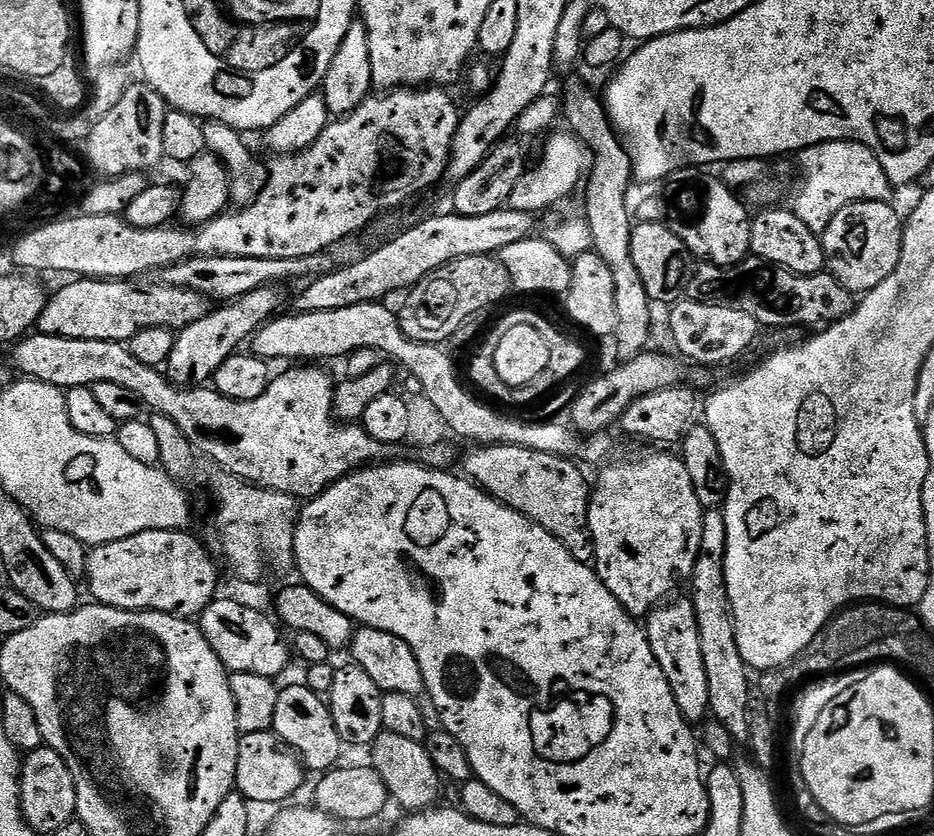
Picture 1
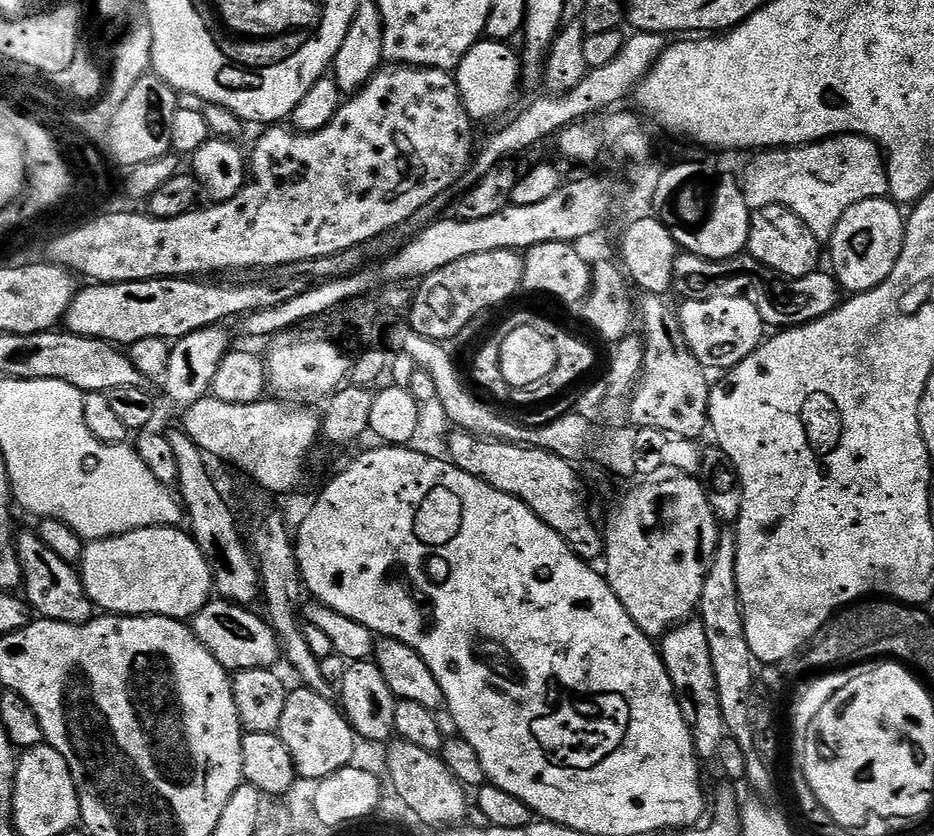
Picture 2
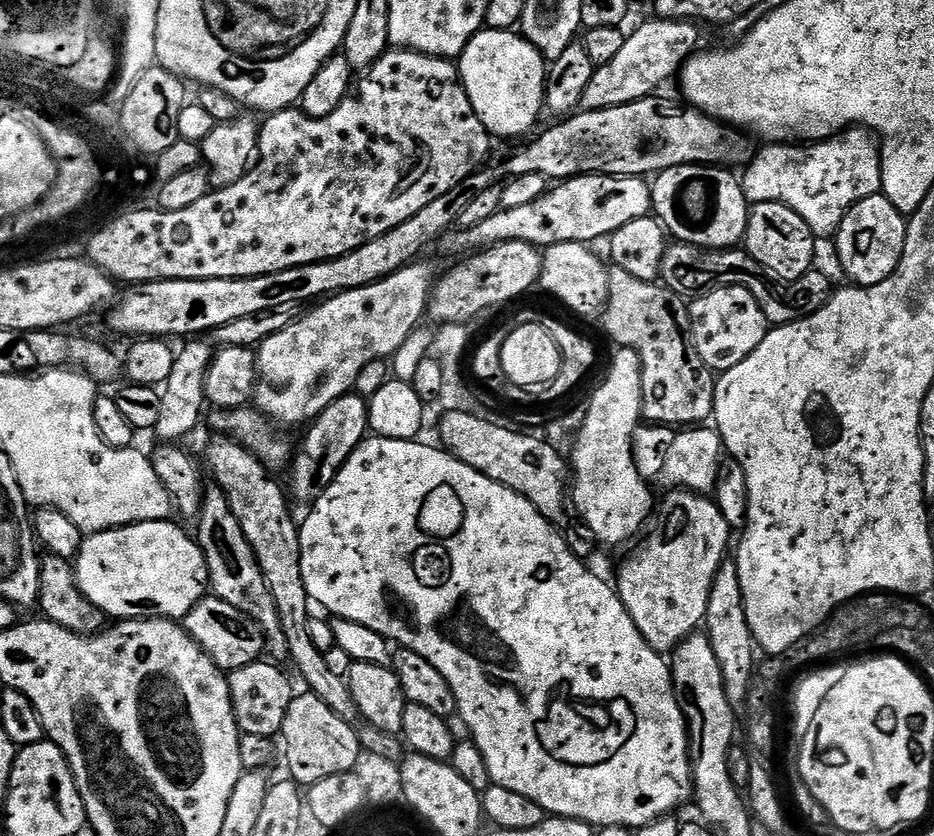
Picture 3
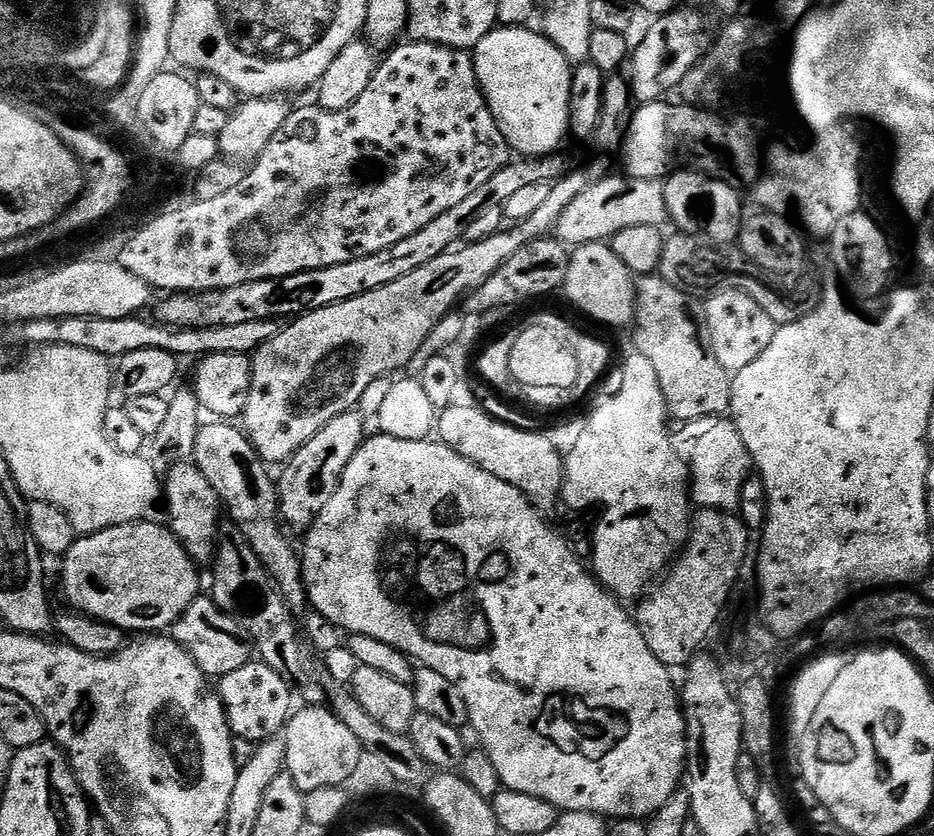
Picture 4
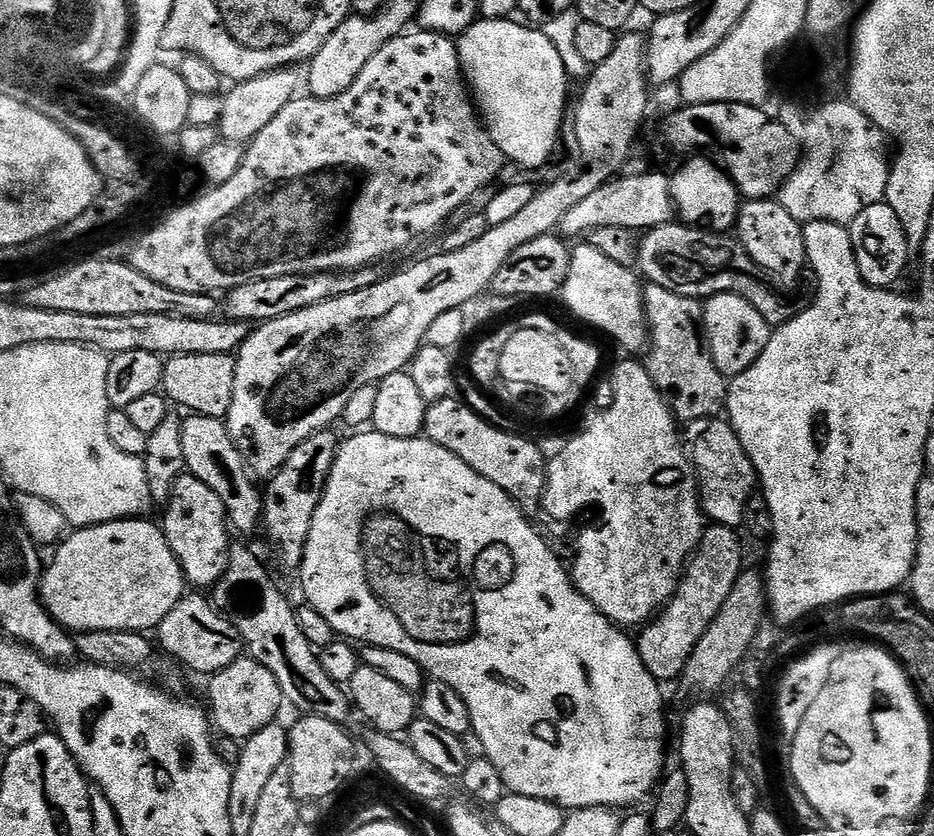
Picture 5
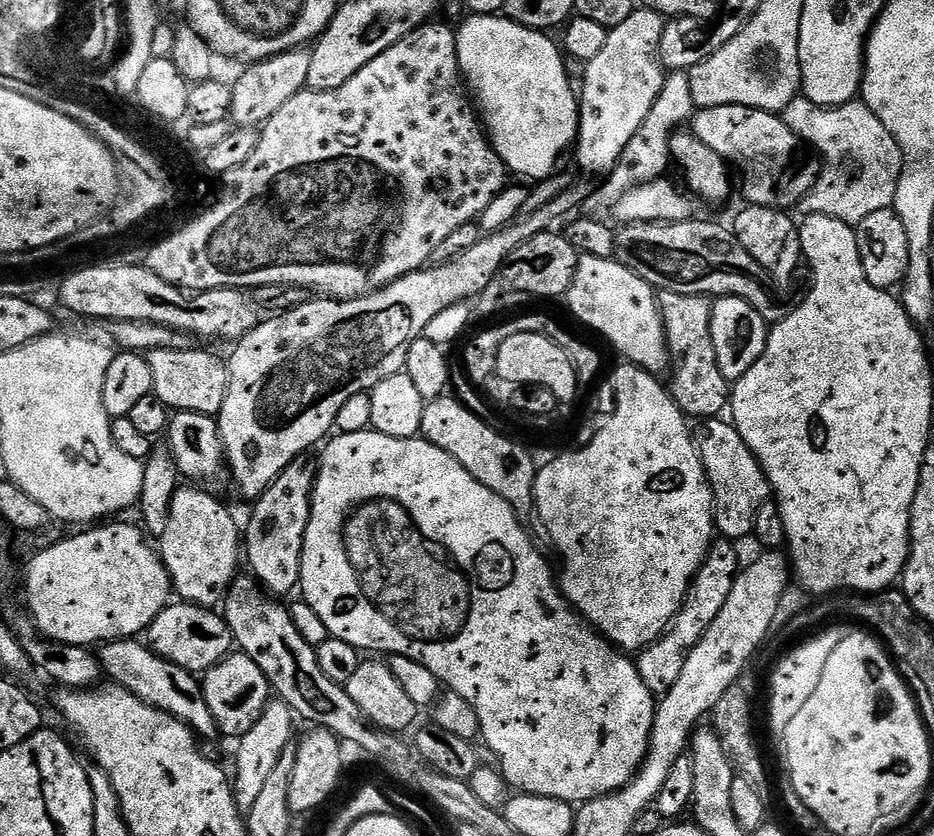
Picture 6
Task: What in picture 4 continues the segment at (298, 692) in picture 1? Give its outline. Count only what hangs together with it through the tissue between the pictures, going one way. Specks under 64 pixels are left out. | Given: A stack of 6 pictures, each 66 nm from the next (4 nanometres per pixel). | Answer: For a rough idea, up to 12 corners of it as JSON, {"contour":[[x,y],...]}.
{"contour":[[327,706],[297,707],[284,768],[303,794],[339,788],[358,738]]}

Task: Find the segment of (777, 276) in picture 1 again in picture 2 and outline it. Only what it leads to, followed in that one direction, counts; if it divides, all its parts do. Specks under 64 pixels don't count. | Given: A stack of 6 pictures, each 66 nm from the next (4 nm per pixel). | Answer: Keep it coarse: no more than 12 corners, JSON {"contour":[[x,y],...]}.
{"contour":[[747,254],[677,255],[684,300],[744,296],[776,330],[833,312],[831,271],[789,280]]}

